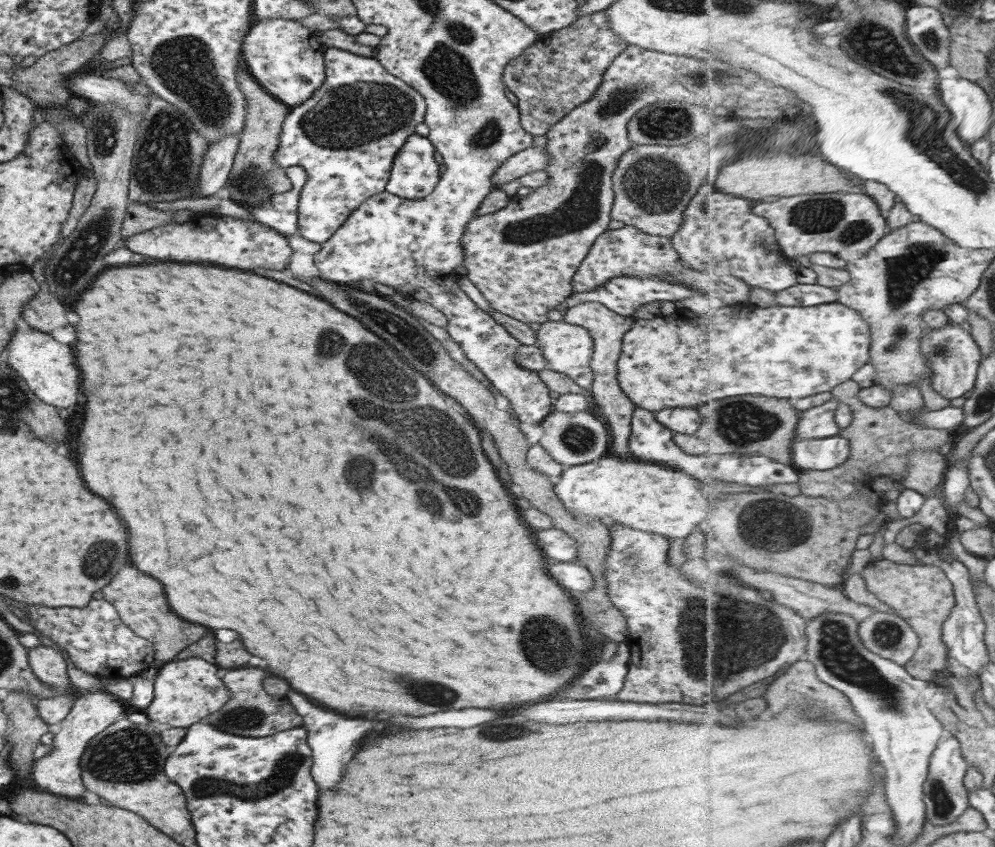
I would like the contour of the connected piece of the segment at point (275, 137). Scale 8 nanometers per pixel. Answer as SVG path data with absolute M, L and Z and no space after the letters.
M242 62L237 68L237 79L240 90L247 98L247 115L243 131L238 134L239 147L225 187L230 192L230 199L238 205L252 210L272 198L273 192L261 185L261 180L276 165L274 153L278 150L282 125L290 107L266 91L243 66Z

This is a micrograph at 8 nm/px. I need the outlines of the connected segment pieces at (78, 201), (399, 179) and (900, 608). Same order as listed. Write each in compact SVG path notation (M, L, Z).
M80 176L78 179L74 194L73 205L70 209L66 222L62 224L61 238L69 237L77 228L79 218L85 213L90 206L91 200L97 189L97 180L94 176Z
M417 133L408 136L394 157L385 191L408 200L428 196L441 177L434 151L428 137Z
M885 558L875 559L860 572L864 576L868 591L876 595L879 606L892 610L910 622L921 636L921 647L917 655L906 664L915 677L920 680L944 681L952 676L949 671L949 648L944 638L946 621L952 616L956 606L956 592L952 580L942 570L942 564L908 565L893 562Z

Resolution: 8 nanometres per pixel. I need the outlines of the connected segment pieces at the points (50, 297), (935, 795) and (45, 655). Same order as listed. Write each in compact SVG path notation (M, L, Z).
M40 289L33 299L25 304L22 314L24 321L32 328L45 333L52 332L58 326L66 326L68 320L64 314L64 306L55 298L56 295L48 289Z
M955 735L939 744L937 752L934 752L929 779L925 785L925 802L929 808L928 818L936 826L946 826L956 822L972 806L969 798L970 790L966 784L970 766L968 760L964 758L962 742Z
M39 645L27 649L33 673L56 693L70 693L72 684L66 673L66 661L60 649Z

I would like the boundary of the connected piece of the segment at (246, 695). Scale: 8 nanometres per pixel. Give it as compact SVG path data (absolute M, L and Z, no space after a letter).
M240 668L240 670L232 670L221 676L231 697L222 708L218 709L218 712L207 716L201 722L221 729L221 732L246 737L271 736L286 731L286 729L302 726L302 716L288 702L274 704L274 702L280 702L282 698L276 698L276 696L264 692L262 684L264 678L266 678L266 672L260 668Z

